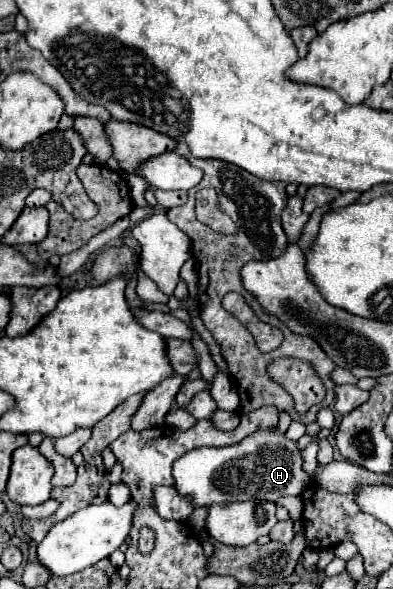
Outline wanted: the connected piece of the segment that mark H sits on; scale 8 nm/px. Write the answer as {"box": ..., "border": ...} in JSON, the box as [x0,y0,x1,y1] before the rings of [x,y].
{"box":[173,428,309,508],"border":[[[277,428],[257,430],[241,442],[225,448],[195,448],[173,464],[175,490],[191,498],[195,508],[229,500],[269,500],[281,496],[301,496],[309,488],[309,474],[303,470],[301,450],[295,440],[285,438]]]}

